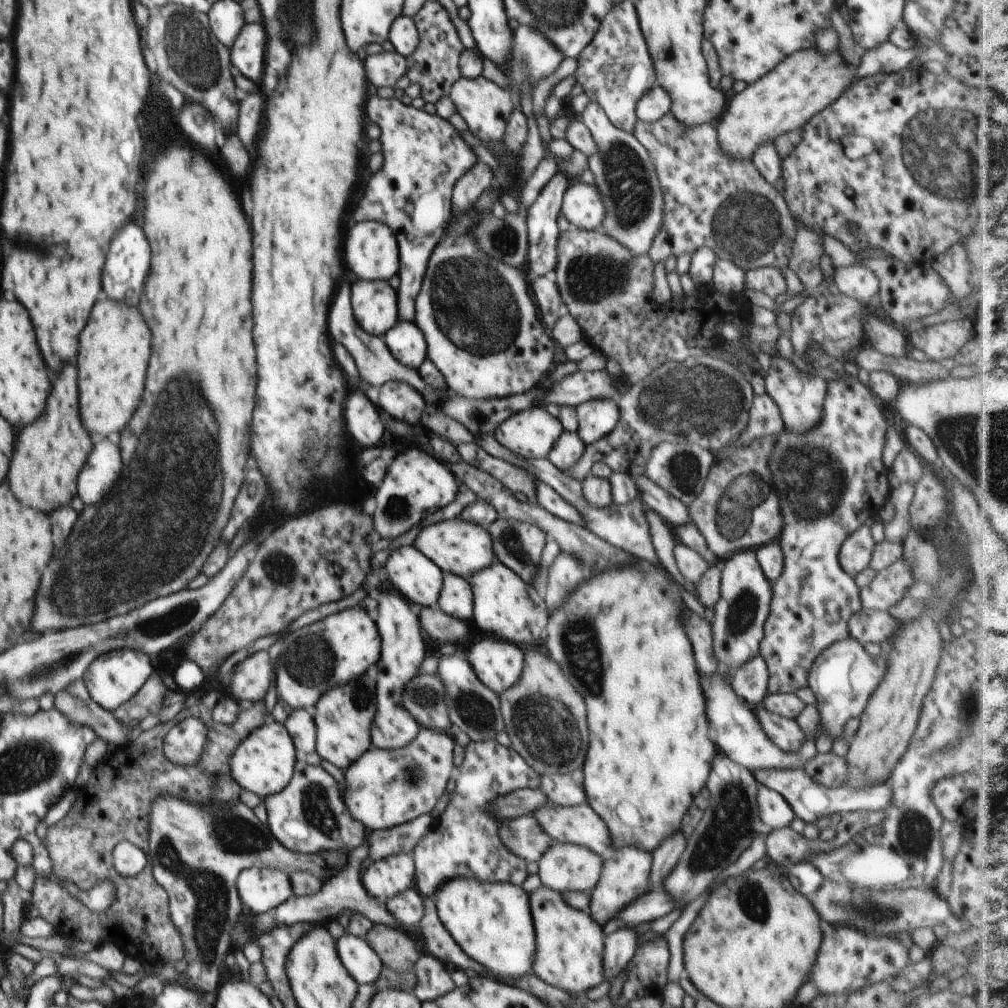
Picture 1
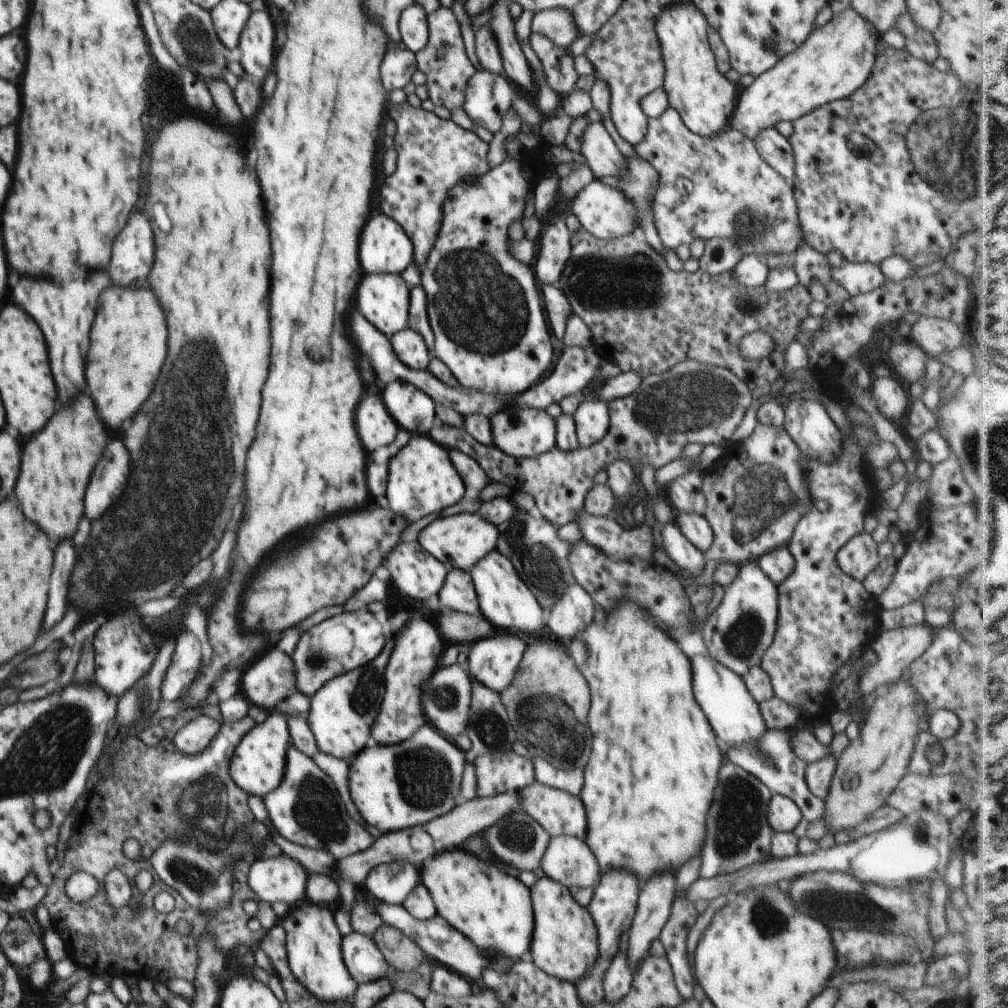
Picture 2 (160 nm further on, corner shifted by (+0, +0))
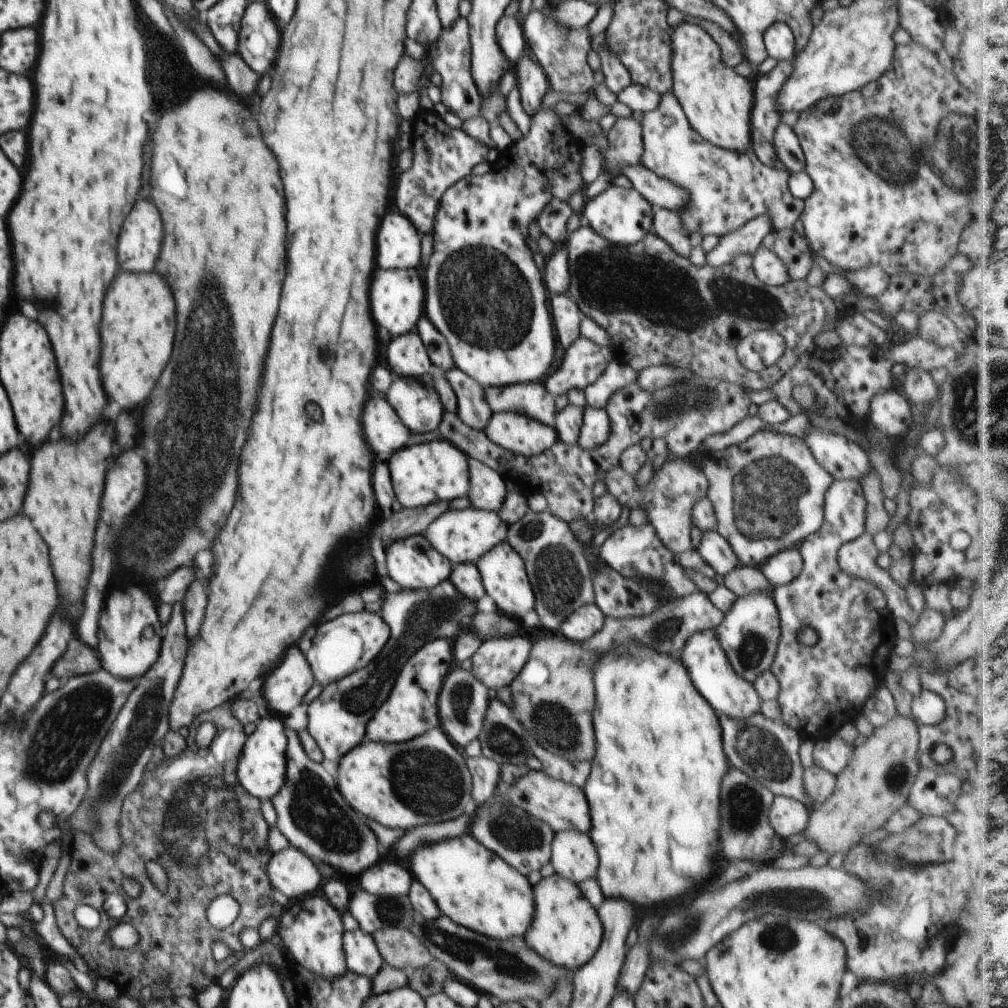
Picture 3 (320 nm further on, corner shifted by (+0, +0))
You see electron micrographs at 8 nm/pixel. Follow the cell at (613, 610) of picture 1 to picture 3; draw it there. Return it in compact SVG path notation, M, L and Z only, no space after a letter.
M634 642L622 648L616 648L608 656L604 656L596 668L594 684L596 684L596 708L594 708L594 734L596 734L596 758L592 762L592 772L584 783L583 791L586 795L591 814L590 838L599 854L597 881L606 898L622 898L636 906L654 906L662 902L670 902L684 894L684 890L694 890L698 882L704 882L714 866L714 858L718 858L718 832L720 832L720 791L722 779L730 770L729 762L723 749L721 724L716 711L710 703L695 689L687 668L680 660L672 660L666 654L658 654L650 648L640 648Z

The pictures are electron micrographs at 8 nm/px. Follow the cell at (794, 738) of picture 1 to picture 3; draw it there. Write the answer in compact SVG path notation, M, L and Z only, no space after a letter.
M840 735L826 736L815 742L814 764L837 777L848 766L853 750Z

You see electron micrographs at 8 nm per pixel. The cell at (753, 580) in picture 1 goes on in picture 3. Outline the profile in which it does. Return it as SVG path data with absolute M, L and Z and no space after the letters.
M760 591L758 594L738 598L732 608L725 612L716 632L732 668L746 682L754 684L758 676L771 667L780 640L779 610L772 595L769 591Z

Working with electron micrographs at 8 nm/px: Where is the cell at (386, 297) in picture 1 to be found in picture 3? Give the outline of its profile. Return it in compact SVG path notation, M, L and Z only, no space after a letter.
M376 270L370 288L372 318L380 328L386 328L392 336L402 336L416 330L417 322L425 312L425 284L423 276L414 270Z

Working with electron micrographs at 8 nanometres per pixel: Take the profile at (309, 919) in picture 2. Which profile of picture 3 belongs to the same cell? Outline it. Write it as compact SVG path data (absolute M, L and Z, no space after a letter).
M318 892L302 898L300 905L281 914L276 927L276 938L296 964L319 977L334 981L348 970L343 947L344 931L342 915L324 894Z

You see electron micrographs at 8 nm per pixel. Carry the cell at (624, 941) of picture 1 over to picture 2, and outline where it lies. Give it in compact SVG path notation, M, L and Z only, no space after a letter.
M627 953L623 956L618 954L611 960L603 978L604 1000L609 1005L616 1005L628 994L633 981L633 973Z

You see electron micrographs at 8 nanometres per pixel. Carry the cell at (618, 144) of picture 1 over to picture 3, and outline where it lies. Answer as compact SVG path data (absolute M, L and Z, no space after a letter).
M600 32L591 38L591 48L601 60L601 69L605 76L605 84L618 94L624 87L633 82L631 72L626 65L614 54L606 44L606 33Z

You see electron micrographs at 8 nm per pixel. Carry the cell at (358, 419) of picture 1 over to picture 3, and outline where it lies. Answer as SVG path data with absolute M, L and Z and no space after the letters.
M370 398L364 408L362 428L370 448L376 454L394 454L406 446L409 428L396 416L386 398Z

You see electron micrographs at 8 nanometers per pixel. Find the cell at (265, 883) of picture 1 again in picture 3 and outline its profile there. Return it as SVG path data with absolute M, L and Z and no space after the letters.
M288 848L273 853L267 866L271 886L288 898L305 898L320 892L324 878L315 863L299 848Z

